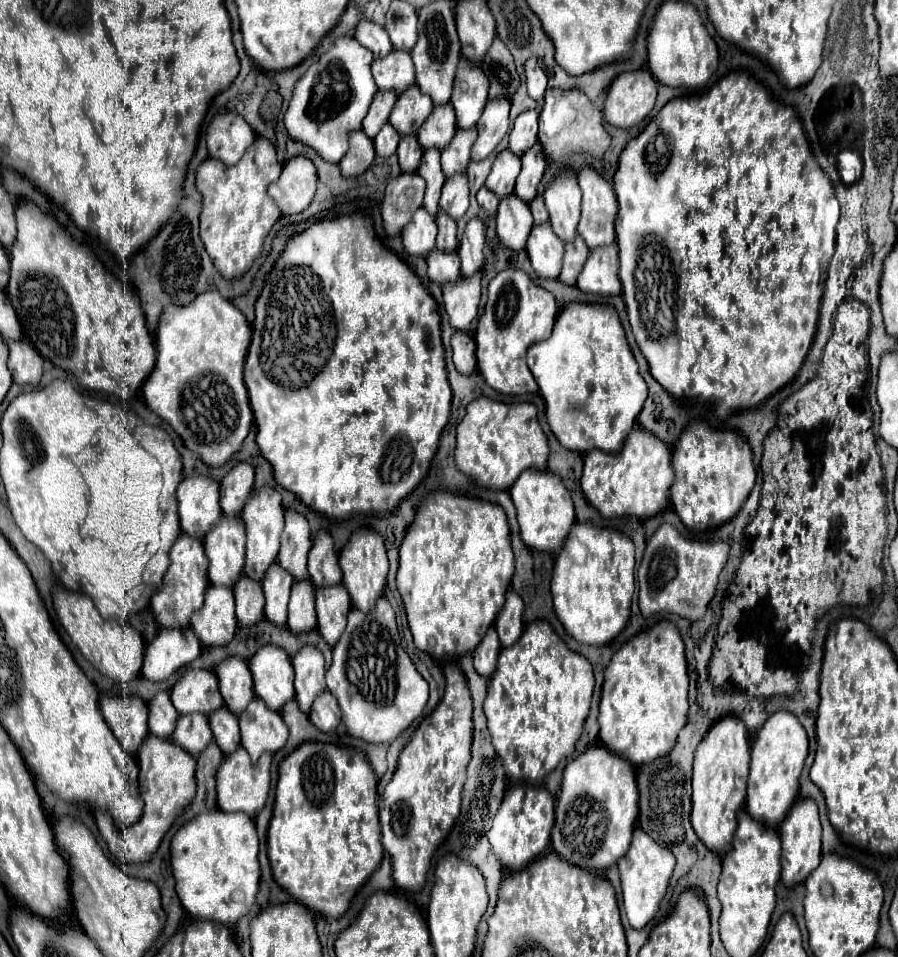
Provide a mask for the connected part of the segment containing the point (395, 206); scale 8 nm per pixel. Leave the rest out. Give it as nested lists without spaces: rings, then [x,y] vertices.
[[[402,173],[400,177],[388,181],[382,199],[382,219],[388,235],[398,235],[404,229],[404,223],[408,223],[412,211],[416,211],[422,205],[422,197],[424,197],[424,179],[420,179],[420,175],[416,173]]]

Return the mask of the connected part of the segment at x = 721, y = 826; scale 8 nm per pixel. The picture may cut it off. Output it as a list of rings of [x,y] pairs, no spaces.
[[[726,715],[718,719],[702,737],[694,753],[692,769],[692,827],[698,839],[718,855],[724,855],[736,831],[736,811],[746,797],[750,743],[742,719]]]

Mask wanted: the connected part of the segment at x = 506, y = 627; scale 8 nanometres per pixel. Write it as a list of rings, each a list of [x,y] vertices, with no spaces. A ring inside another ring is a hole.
[[[508,591],[504,609],[496,617],[496,631],[504,647],[510,647],[522,635],[522,611],[524,611],[524,603],[520,595]]]

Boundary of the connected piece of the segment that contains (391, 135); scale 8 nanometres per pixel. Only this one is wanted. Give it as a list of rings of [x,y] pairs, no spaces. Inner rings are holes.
[[[386,123],[372,141],[374,141],[376,155],[390,157],[390,155],[396,153],[396,147],[398,147],[398,141],[400,141],[400,133],[390,123]]]

